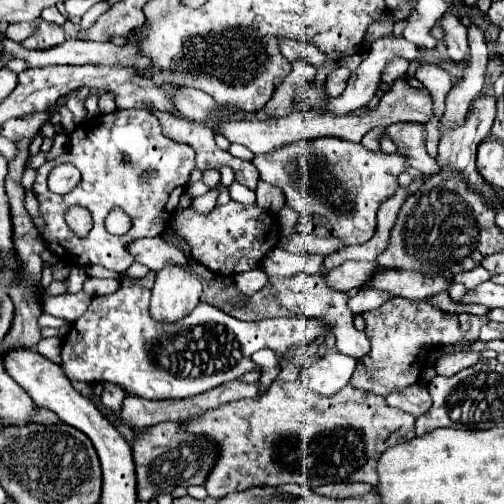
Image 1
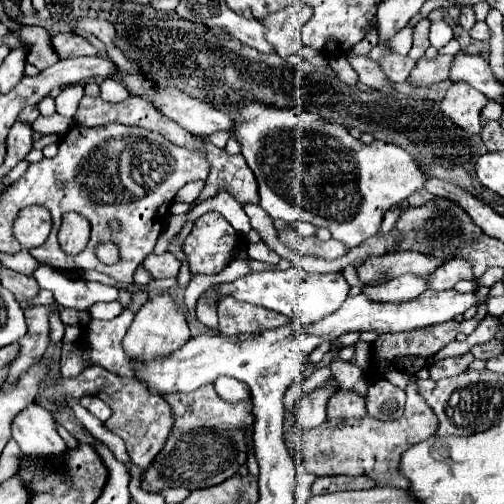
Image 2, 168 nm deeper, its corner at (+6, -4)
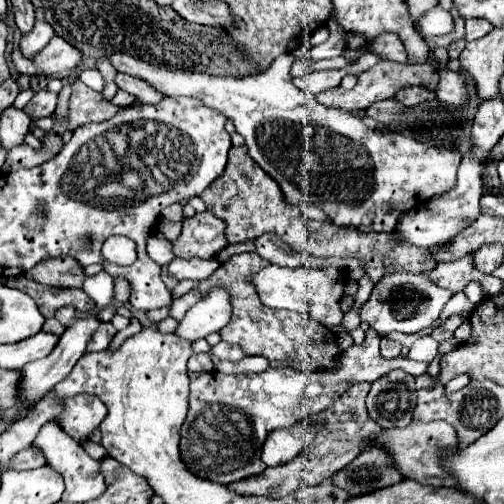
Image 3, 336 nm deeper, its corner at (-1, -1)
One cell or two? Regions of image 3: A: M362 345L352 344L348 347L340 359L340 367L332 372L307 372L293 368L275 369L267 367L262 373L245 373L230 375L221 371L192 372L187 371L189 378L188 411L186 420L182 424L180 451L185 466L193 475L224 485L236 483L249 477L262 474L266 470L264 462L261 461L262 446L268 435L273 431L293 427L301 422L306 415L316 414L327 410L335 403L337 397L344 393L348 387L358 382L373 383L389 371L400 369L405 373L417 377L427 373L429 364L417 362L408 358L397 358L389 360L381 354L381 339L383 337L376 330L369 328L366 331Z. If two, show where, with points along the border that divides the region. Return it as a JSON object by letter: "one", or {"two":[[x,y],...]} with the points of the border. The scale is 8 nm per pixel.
{"A":"one"}

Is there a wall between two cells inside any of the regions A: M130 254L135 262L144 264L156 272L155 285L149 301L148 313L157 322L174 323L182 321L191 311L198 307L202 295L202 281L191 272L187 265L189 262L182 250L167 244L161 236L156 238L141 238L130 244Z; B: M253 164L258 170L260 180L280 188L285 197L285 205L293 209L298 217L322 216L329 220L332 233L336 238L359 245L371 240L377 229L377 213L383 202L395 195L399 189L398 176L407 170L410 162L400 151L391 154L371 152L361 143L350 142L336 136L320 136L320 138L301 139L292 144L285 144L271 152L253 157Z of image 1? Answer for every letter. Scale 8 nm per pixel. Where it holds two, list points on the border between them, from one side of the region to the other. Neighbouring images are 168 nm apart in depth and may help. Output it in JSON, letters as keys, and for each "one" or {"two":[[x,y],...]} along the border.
{"A":{"two":[[186,267],[183,265],[166,265],[156,272]]},"B":"one"}

